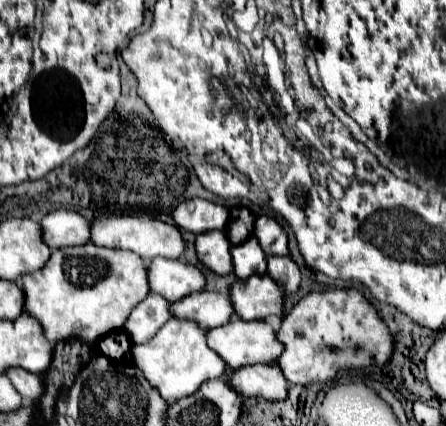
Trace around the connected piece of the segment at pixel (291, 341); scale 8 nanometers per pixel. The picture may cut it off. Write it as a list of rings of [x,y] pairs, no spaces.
[[[328,289],[312,291],[302,297],[302,301],[284,315],[282,327],[278,331],[280,341],[284,343],[284,353],[278,357],[278,365],[284,371],[284,377],[290,383],[330,383],[342,369],[366,369],[366,367],[384,367],[396,351],[396,341],[382,321],[376,307],[364,297],[358,289]]]

